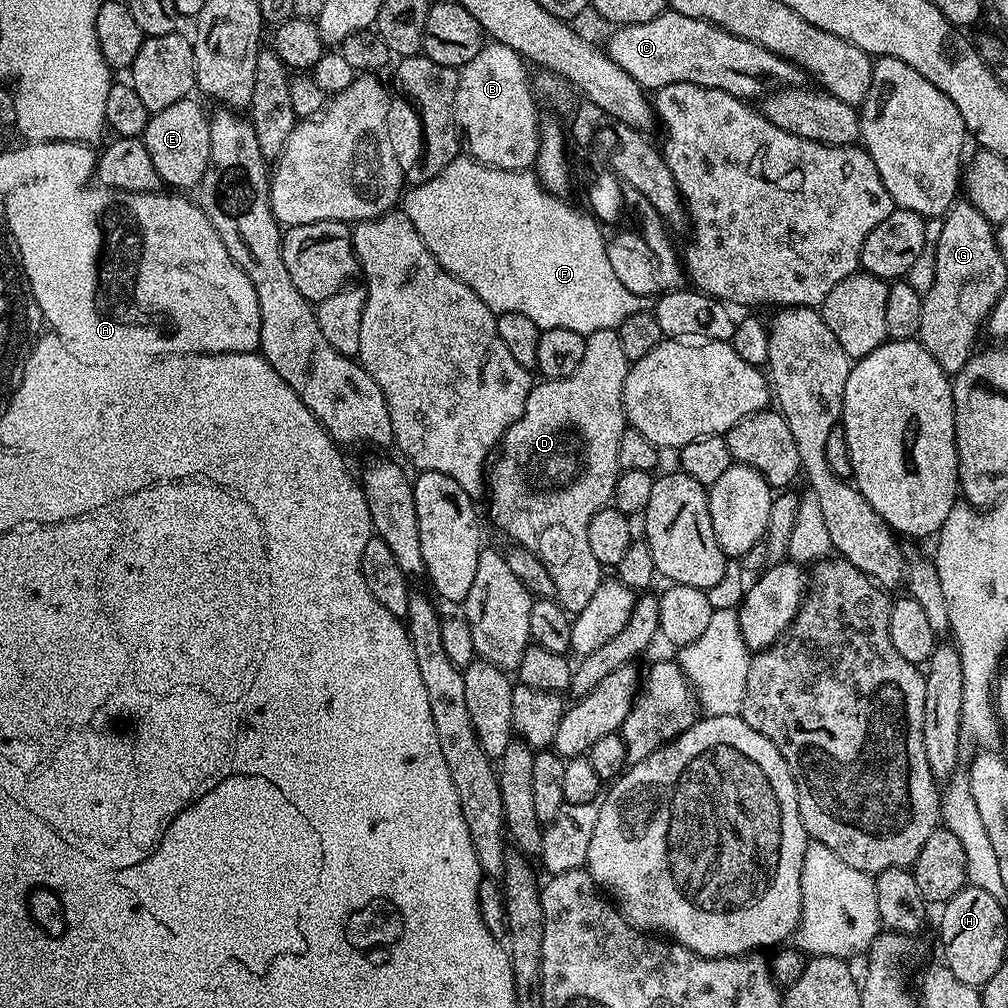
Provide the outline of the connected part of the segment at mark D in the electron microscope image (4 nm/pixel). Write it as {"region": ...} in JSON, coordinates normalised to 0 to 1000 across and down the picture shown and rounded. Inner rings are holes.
{"region":[[[610,325],[589,327],[581,335],[577,360],[565,375],[537,376],[529,380],[514,419],[506,423],[497,437],[482,472],[486,492],[488,488],[484,508],[489,518],[508,538],[531,548],[546,573],[550,573],[551,594],[564,609],[575,607],[577,601],[589,593],[589,585],[593,585],[597,574],[597,561],[585,546],[581,526],[585,514],[589,514],[593,506],[604,503],[611,476],[617,467],[613,458],[613,441],[617,439],[621,424],[619,380],[624,364],[625,358],[621,351],[617,351],[614,328]]]}

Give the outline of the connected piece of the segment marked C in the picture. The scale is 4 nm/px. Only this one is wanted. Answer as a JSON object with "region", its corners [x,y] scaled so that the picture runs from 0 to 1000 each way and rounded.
{"region":[[[666,10],[645,18],[645,22],[620,24],[610,31],[601,43],[603,57],[617,65],[617,69],[621,69],[621,73],[625,73],[625,77],[640,89],[685,81],[746,101],[749,95],[757,97],[763,91],[789,87],[800,79],[799,72],[791,63],[760,50],[760,46],[740,42],[740,38],[732,38],[704,22],[681,18],[681,14]]]}

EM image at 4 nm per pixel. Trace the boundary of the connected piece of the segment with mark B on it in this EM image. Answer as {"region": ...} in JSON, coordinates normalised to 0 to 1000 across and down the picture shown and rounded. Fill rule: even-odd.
{"region":[[[491,42],[481,43],[466,62],[454,68],[456,76],[450,97],[452,126],[463,154],[475,163],[511,171],[531,164],[538,119],[532,116],[533,100],[523,69],[519,56],[506,50],[506,46]]]}

